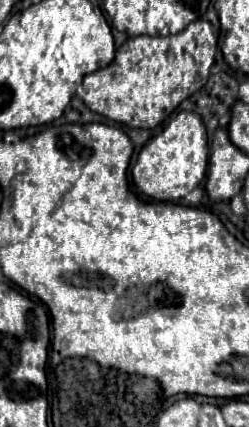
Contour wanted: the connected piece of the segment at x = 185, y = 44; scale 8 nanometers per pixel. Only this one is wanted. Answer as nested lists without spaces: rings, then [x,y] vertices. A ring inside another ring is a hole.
[[[197,19],[183,31],[167,37],[129,37],[127,43],[117,49],[111,65],[83,77],[83,101],[91,111],[113,122],[153,129],[167,119],[183,99],[207,83],[209,69],[215,63],[217,43],[217,33],[205,19]]]

